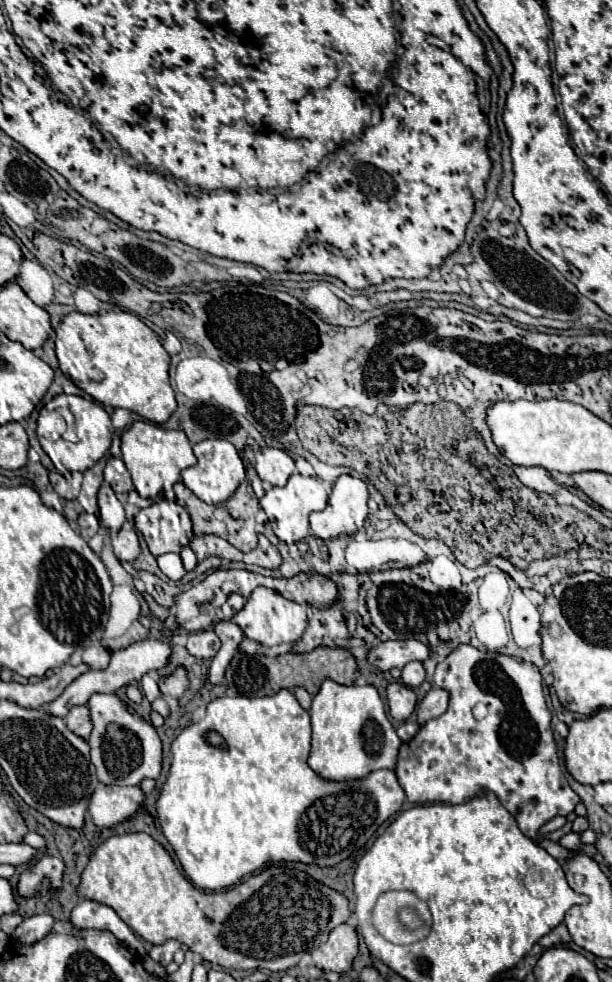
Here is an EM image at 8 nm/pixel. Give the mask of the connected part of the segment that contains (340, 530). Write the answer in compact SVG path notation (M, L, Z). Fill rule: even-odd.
M340 476L332 488L328 504L322 512L310 514L312 534L328 540L342 534L354 534L364 528L368 518L368 488L356 476Z

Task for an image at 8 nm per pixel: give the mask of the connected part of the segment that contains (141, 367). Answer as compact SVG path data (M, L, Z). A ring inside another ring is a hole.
M70 312L56 328L56 356L60 362L60 370L66 376L70 376L70 380L78 388L82 388L86 394L90 394L94 400L98 400L104 406L126 408L156 424L164 424L170 418L170 414L176 410L176 398L168 382L170 354L162 348L158 334L152 332L132 312L106 312L106 326L100 322L98 316Z

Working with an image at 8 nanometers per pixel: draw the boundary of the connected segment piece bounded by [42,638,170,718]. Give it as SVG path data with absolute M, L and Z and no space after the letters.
M148 638L136 644L130 644L128 648L122 648L118 652L112 652L112 662L106 670L88 670L82 676L78 676L56 700L48 702L42 710L50 716L58 716L58 718L66 718L66 714L70 712L70 708L74 706L82 706L90 700L92 694L114 694L118 688L128 686L132 682L138 682L146 672L150 670L158 670L166 664L170 656L170 646L166 640L158 640L158 638Z

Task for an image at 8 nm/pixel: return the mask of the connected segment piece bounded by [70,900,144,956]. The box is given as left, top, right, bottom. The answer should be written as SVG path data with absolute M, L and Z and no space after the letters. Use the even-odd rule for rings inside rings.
M82 900L70 916L70 922L76 928L100 928L100 930L108 930L112 932L124 946L128 946L130 950L138 952L140 956L144 956L144 948L142 942L138 940L138 936L128 928L128 924L106 904L94 902L94 900Z

